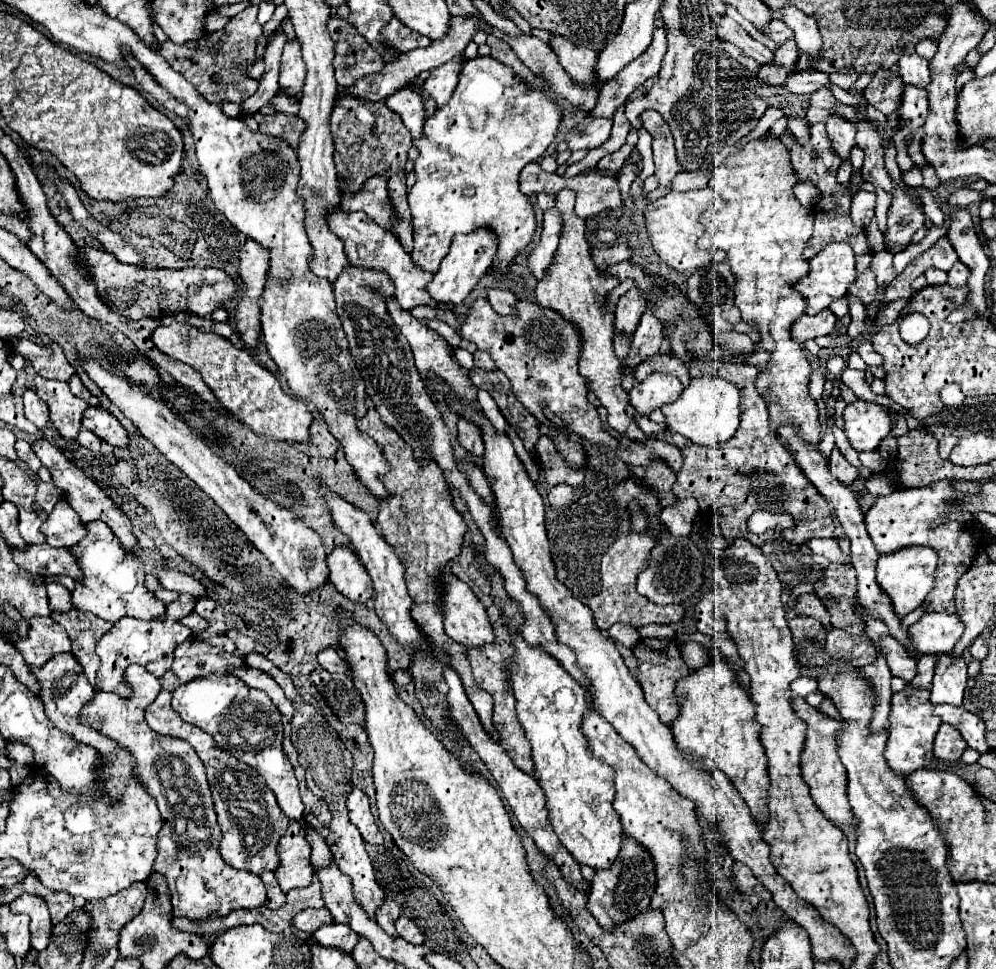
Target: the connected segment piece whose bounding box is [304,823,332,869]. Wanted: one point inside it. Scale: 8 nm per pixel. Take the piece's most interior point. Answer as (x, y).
(321, 856)

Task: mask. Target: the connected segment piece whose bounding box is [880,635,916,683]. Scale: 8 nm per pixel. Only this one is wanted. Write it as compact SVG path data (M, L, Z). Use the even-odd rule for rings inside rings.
M890 635L884 637L880 641L880 645L882 645L882 653L890 665L892 675L904 677L910 683L912 677L916 675L916 659L912 659L910 653L904 649L904 645L898 643L896 639L892 639Z

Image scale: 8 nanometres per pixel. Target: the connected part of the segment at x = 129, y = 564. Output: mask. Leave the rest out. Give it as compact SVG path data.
M100 521L88 523L88 535L70 551L84 573L84 581L76 583L72 591L74 609L90 611L110 623L116 623L122 617L134 617L146 621L164 617L166 605L160 599L156 599L144 585L146 571L142 561L134 553L122 547L122 543L116 539L116 535L112 535L108 525Z

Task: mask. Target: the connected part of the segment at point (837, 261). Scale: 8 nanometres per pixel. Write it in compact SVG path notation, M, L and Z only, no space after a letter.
M830 243L828 247L824 247L818 255L810 259L808 275L804 279L798 279L794 289L806 299L806 313L816 315L828 309L828 305L834 299L844 297L848 287L854 283L854 279L856 279L856 265L854 265L852 247L848 247L848 243Z

